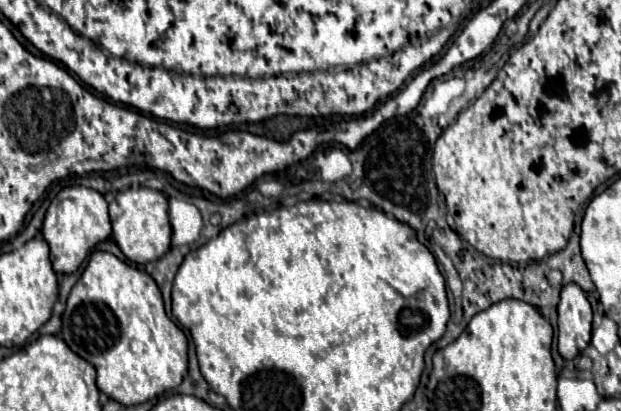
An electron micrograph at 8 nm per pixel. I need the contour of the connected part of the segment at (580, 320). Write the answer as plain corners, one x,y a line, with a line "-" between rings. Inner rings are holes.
576,283
562,287
558,303
558,353
564,359
574,359
590,343
592,307

